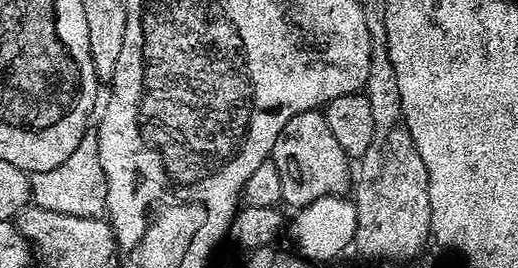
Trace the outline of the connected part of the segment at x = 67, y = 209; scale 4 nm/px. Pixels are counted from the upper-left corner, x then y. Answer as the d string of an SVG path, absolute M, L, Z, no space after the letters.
M87 128L75 152L62 165L52 170L33 171L29 176L31 200L35 206L89 219L99 218L105 212L107 181L100 165L97 128Z

